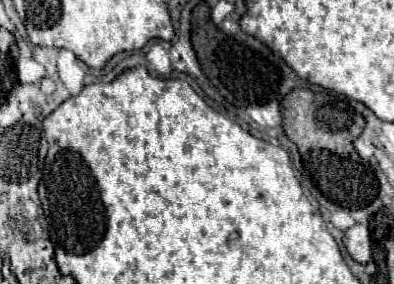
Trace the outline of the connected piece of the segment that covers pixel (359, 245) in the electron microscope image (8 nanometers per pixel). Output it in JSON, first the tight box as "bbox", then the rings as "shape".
{"bbox":[344,223,372,265],"shape":[[[358,223],[354,227],[350,227],[344,233],[344,247],[350,253],[350,257],[362,265],[372,261],[372,249],[370,249],[370,231],[368,231],[368,223]]]}

